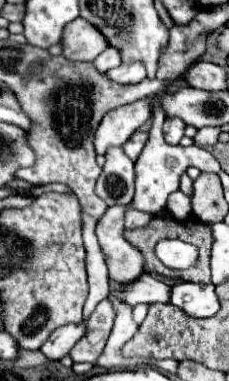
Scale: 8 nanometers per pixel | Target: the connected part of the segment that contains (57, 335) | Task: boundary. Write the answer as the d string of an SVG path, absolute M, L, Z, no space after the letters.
M84 323L82 327L74 327L74 325L58 327L58 331L50 335L50 339L40 347L40 351L52 361L60 361L64 355L70 353L74 343L84 335L84 327L86 327Z

